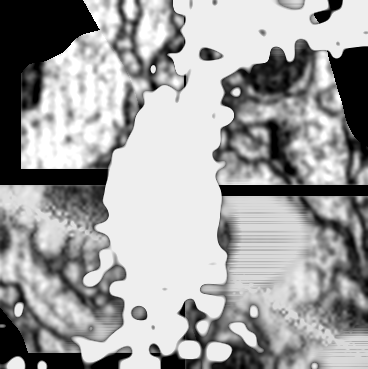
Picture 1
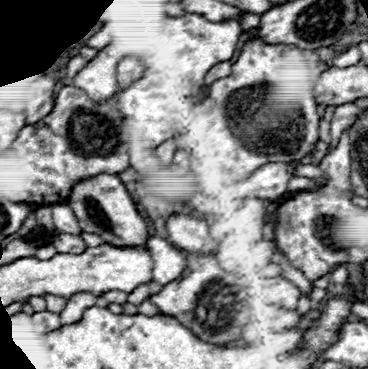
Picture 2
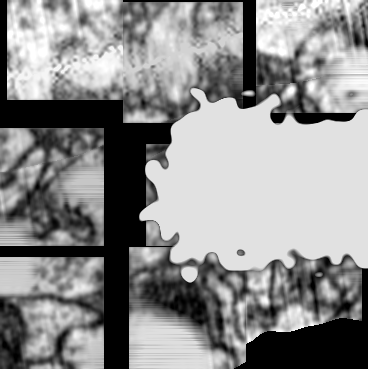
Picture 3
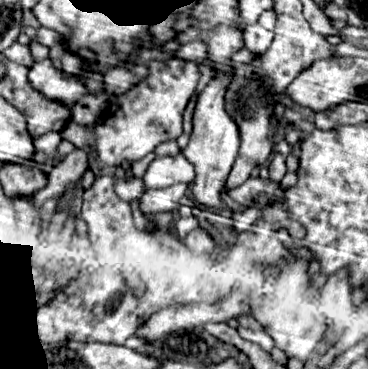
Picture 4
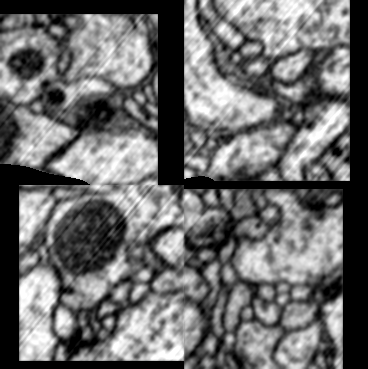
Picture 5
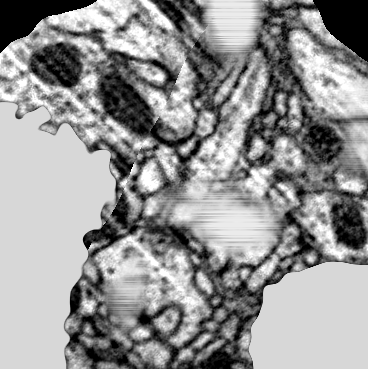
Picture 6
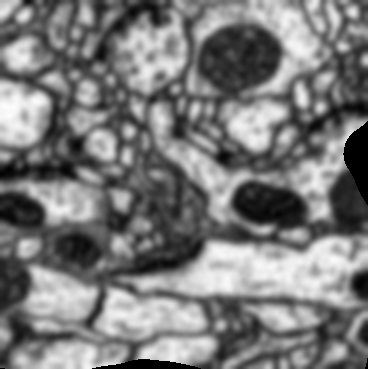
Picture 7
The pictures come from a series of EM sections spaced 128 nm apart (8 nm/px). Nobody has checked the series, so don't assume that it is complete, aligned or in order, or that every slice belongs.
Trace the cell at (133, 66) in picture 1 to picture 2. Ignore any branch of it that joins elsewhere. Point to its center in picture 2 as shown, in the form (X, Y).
(138, 296)

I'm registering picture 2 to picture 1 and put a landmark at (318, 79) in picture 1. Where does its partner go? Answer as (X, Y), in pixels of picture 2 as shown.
(111, 85)

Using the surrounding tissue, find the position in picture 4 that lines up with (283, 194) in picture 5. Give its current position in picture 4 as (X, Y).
(112, 61)

